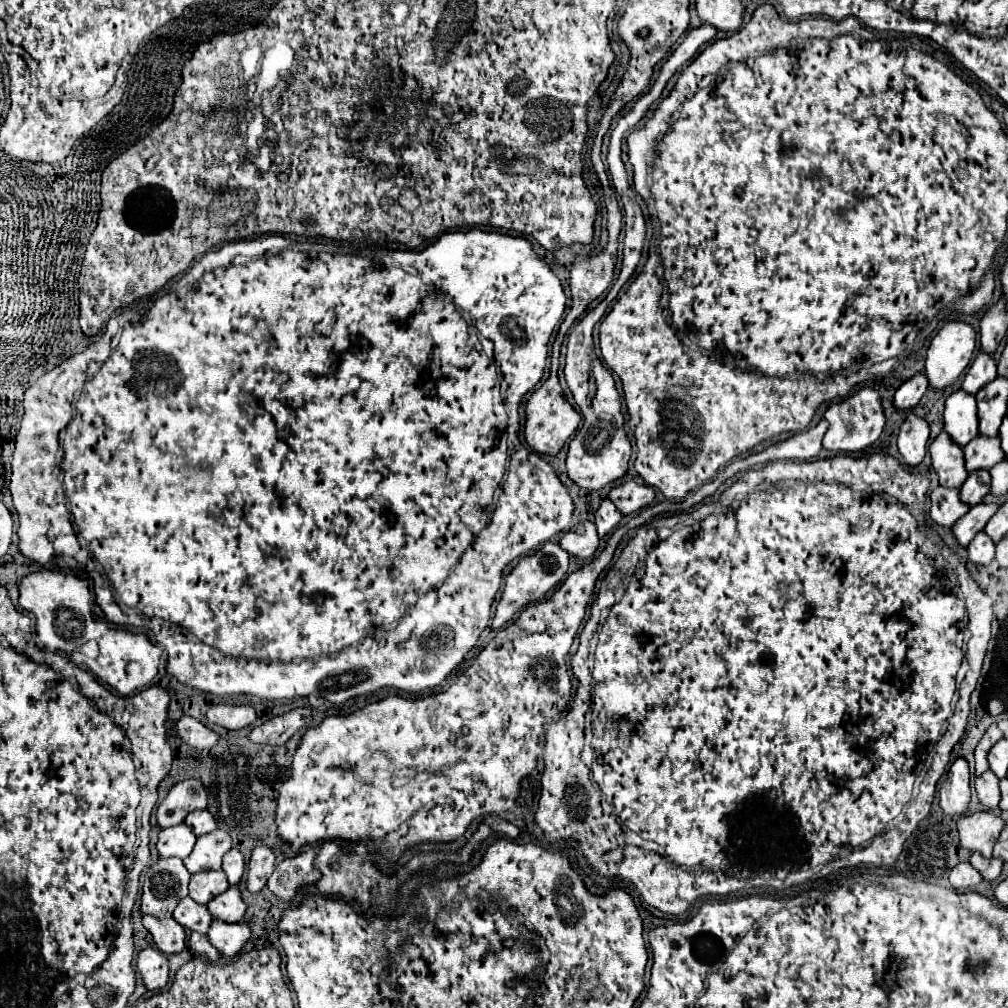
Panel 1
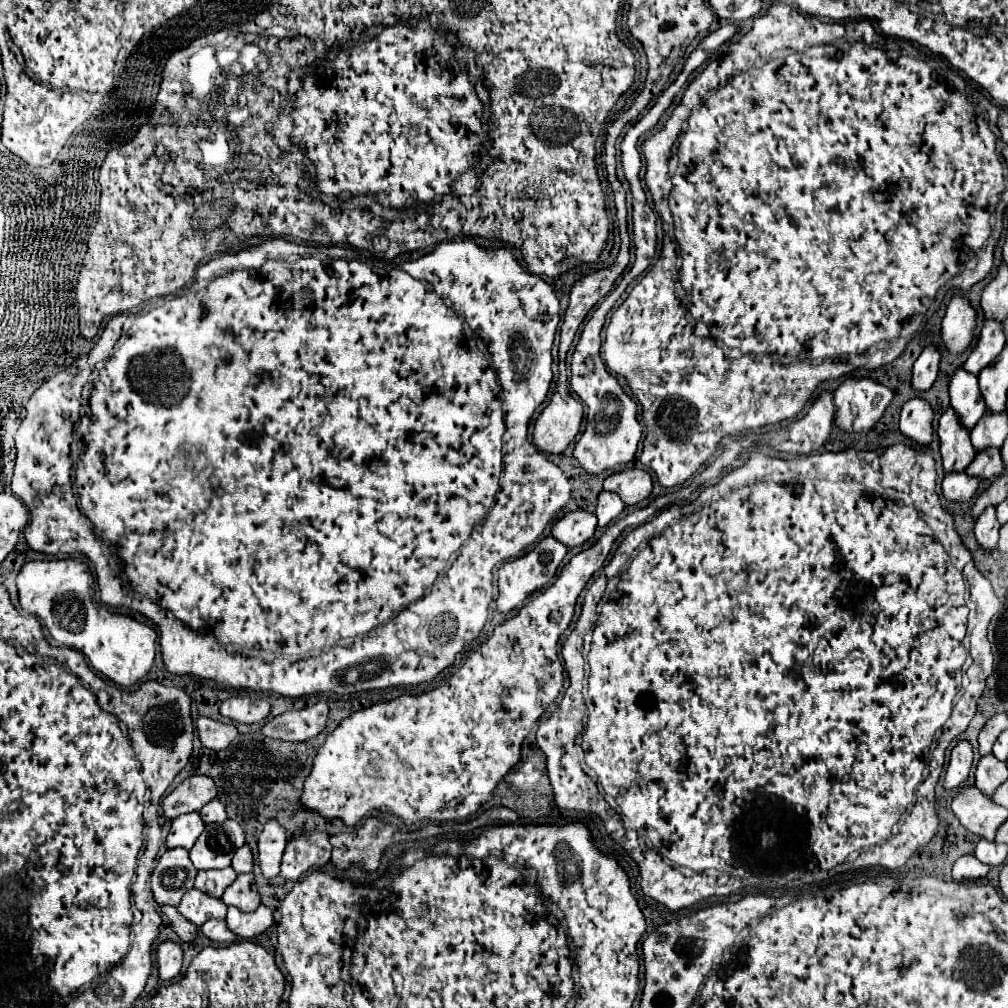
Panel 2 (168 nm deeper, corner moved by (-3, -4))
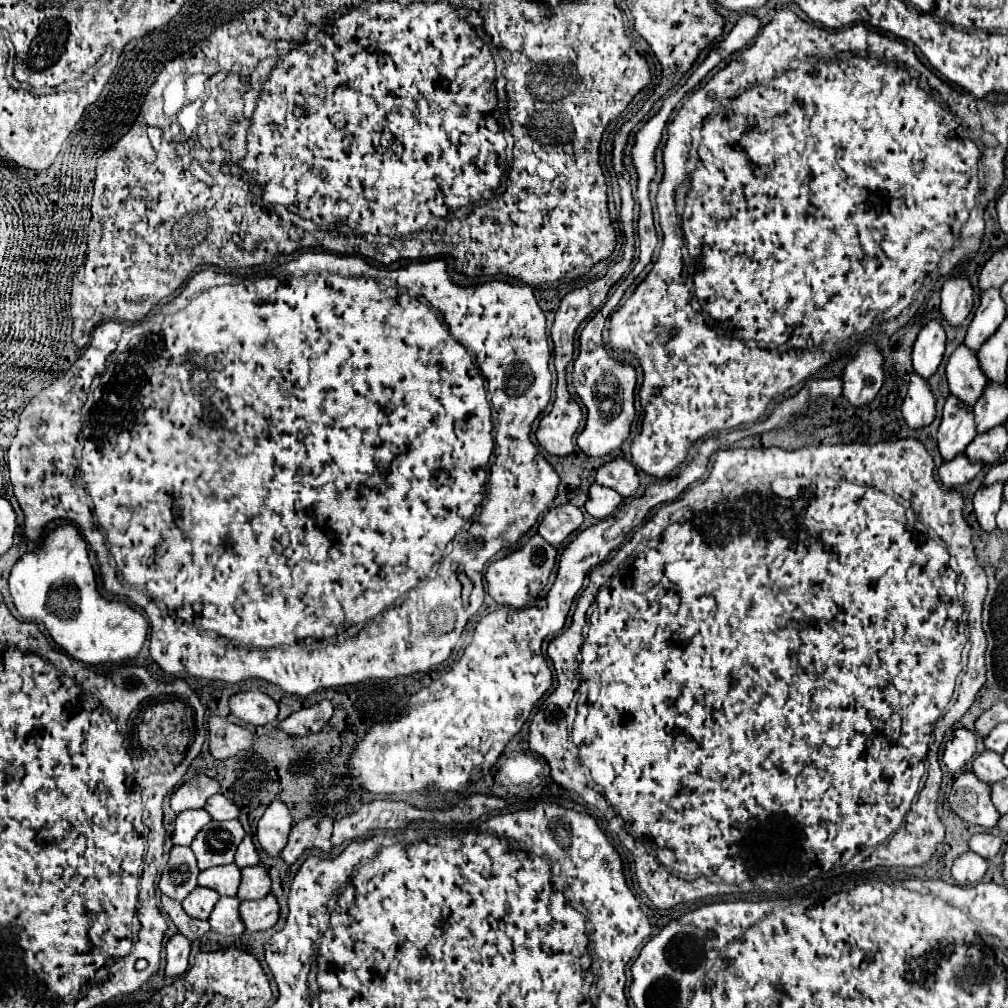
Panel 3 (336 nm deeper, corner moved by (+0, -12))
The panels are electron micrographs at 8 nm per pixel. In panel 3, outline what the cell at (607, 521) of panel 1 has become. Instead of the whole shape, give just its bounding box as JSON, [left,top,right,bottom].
[586,483,622,519]

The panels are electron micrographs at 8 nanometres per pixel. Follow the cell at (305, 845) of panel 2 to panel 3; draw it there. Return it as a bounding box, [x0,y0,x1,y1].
[280,817,332,865]

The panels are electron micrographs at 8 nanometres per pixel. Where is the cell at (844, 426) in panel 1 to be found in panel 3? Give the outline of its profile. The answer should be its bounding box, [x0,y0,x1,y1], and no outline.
[842,345,884,407]

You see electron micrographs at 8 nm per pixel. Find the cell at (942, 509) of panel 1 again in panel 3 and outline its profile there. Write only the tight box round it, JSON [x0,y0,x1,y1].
[938,455,982,489]

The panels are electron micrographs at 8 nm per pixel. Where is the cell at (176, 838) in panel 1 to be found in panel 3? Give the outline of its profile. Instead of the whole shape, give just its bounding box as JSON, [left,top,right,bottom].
[172,809,210,847]

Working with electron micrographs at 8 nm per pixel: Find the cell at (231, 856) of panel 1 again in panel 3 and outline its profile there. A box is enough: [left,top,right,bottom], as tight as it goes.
[234,835,258,869]

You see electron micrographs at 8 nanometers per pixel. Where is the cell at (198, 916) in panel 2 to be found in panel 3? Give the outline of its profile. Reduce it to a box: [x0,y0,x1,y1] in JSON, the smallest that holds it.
[182,887,220,919]

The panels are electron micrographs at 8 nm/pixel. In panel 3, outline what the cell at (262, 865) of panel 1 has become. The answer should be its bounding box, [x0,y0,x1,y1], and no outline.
[256,801,292,857]

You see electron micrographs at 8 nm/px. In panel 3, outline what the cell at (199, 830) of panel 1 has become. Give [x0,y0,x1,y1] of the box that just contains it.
[204,793,238,821]

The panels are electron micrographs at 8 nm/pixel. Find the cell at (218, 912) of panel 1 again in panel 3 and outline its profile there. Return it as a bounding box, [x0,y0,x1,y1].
[236,865,270,901]

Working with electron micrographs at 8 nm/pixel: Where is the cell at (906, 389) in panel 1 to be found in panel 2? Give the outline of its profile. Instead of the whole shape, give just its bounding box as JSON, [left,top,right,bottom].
[913,343,941,391]

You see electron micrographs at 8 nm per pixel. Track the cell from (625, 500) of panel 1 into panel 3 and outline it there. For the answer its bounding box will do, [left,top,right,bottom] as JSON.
[596,457,640,499]

